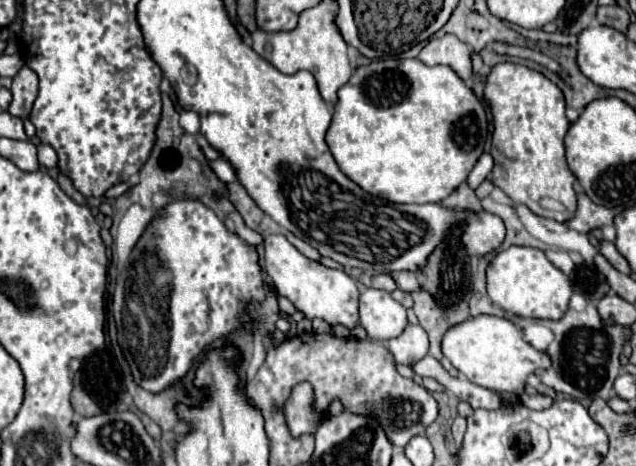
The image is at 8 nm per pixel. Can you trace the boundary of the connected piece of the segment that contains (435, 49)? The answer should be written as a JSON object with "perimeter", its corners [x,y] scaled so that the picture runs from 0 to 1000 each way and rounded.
{"perimeter":[[[714,75],[676,84],[657,127],[670,139],[708,139],[736,182],[742,174],[742,109]]]}

